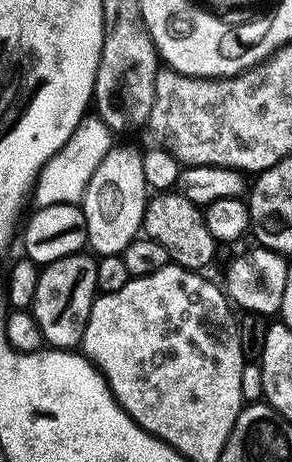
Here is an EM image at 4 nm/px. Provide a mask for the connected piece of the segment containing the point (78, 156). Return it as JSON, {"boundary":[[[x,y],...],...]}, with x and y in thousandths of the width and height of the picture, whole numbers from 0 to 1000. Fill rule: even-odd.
{"boundary":[[[308,247],[284,255],[260,281],[247,281],[247,299],[233,299],[233,307],[219,307],[219,316],[205,316],[205,325],[192,325],[192,333],[178,333],[178,342],[137,368],[110,409],[110,433],[120,433],[120,444],[130,450],[195,442],[277,444],[305,387],[384,318],[377,301],[377,277],[336,258],[332,249]]]}

